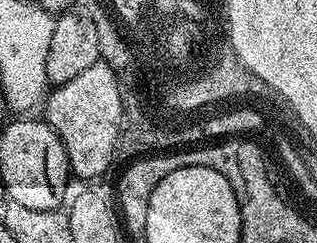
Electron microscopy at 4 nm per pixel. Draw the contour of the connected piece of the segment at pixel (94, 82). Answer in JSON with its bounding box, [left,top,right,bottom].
[44,61,123,181]

